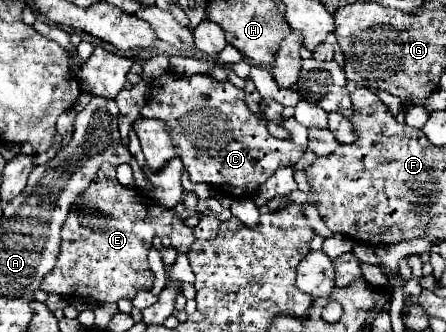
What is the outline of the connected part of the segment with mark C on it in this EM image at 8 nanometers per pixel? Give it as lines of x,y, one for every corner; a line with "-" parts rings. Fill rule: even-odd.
170,71
160,75
150,87
150,101
142,107
142,117
156,117
166,123
178,157
184,161
192,183
208,183
234,199
254,193
270,175
274,175
276,169
294,167
304,153
304,149
294,145
294,141
272,137
266,125
248,109
240,89
236,89
230,81
220,83
210,75
184,77

